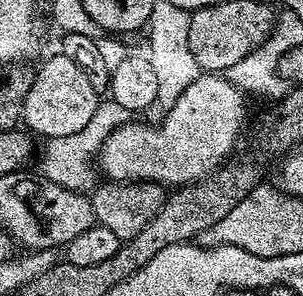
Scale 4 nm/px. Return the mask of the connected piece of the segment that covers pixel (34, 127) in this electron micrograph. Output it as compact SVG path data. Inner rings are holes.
M62 51L56 52L43 66L35 69L35 78L29 87L29 95L25 95L22 124L32 134L40 133L43 139L73 135L93 119L93 111L101 104L100 94L89 83L85 71L73 63Z

